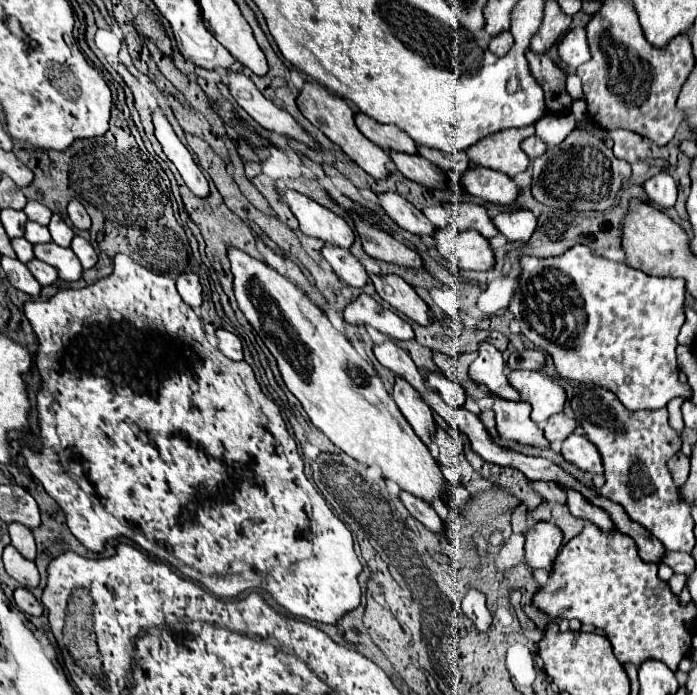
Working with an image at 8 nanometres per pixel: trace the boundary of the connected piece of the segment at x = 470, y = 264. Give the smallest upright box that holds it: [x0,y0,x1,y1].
[433,227,495,271]

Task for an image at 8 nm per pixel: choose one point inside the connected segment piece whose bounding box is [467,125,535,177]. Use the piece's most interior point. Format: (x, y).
(501, 151)

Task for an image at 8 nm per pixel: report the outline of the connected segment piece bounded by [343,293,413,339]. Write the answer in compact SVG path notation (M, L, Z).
M365 293L345 307L343 317L351 325L371 325L393 339L413 339L413 329L405 319Z

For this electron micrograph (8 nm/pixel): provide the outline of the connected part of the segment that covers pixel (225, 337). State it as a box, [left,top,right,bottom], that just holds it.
[217,329,243,361]

